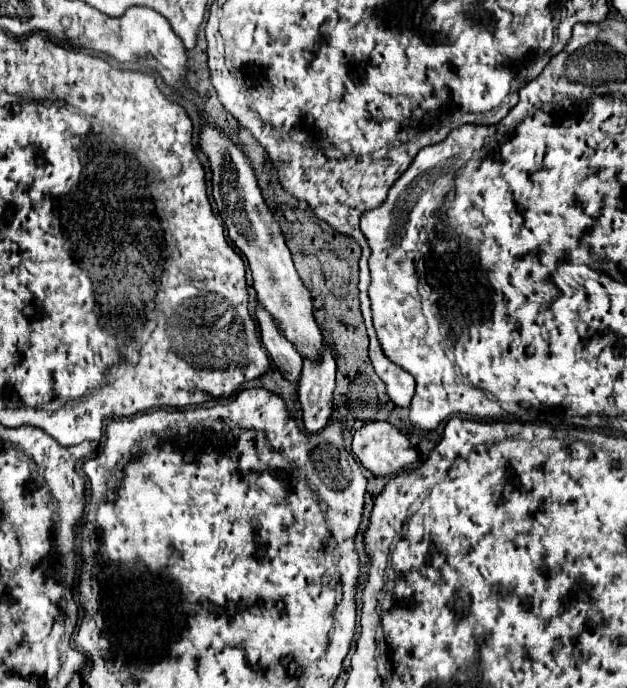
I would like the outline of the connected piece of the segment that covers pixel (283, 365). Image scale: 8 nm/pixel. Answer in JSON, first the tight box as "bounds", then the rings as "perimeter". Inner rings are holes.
{"bounds":[256,304,302,384],"perimeter":[[[262,304],[256,306],[256,318],[260,322],[262,342],[270,352],[274,364],[292,384],[296,384],[300,378],[302,356],[296,352],[296,348],[292,348],[292,344],[288,344],[288,340],[284,340],[284,336],[280,336],[280,328],[276,328],[276,320],[272,320],[268,312],[264,312]]]}

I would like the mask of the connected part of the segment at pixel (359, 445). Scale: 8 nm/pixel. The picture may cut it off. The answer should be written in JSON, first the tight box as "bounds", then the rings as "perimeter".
{"bounds":[352,420,418,476],"perimeter":[[[384,420],[368,422],[356,430],[352,452],[358,456],[360,464],[376,476],[394,476],[418,460],[410,440]]]}

